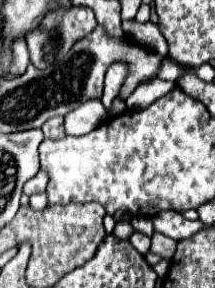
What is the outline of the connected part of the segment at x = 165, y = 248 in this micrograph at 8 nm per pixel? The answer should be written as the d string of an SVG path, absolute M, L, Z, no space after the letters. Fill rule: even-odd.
M153 233L153 237L151 237L151 251L153 253L157 253L157 255L161 255L163 259L171 259L173 257L173 253L175 253L175 241L173 239L169 239L169 237L165 237L165 235L159 235L159 233Z

